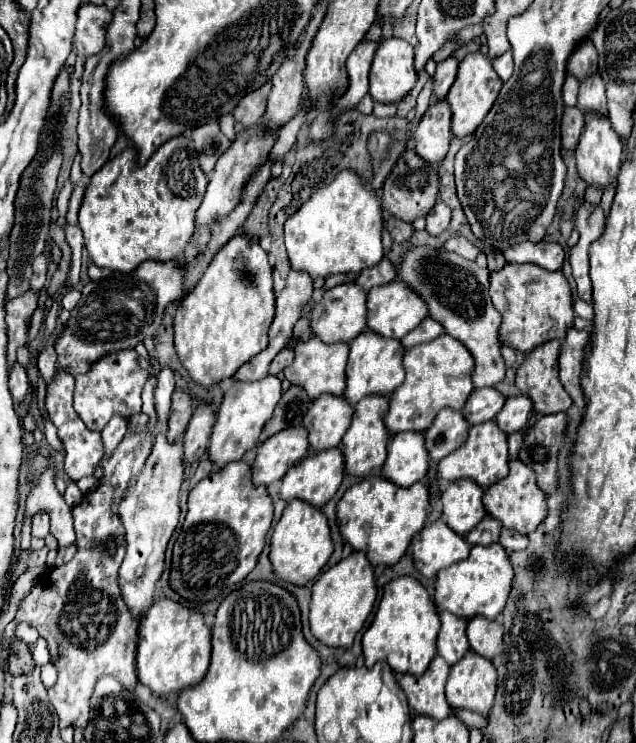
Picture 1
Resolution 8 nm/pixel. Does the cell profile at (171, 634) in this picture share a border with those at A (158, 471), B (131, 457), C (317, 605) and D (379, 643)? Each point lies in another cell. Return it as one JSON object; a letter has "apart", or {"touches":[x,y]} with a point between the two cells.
{"A":{"touches":[148,609]},"B":{"touches":[135,651]},"C":"apart","D":"apart"}

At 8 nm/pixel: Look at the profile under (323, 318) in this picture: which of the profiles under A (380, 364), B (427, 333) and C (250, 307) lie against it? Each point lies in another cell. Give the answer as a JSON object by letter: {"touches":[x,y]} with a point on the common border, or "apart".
{"A":{"touches":[357,335]},"B":"apart","C":"apart"}

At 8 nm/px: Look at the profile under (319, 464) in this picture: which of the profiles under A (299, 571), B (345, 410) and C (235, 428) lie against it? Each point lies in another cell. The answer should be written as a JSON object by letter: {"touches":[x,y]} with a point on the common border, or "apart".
{"A":{"touches":[306,502]},"B":{"touches":[325,449]},"C":"apart"}

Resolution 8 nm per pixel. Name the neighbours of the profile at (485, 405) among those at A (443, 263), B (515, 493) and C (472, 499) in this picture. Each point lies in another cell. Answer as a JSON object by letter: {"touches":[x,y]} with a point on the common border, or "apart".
{"A":{"touches":[485,388]},"B":"apart","C":"apart"}

